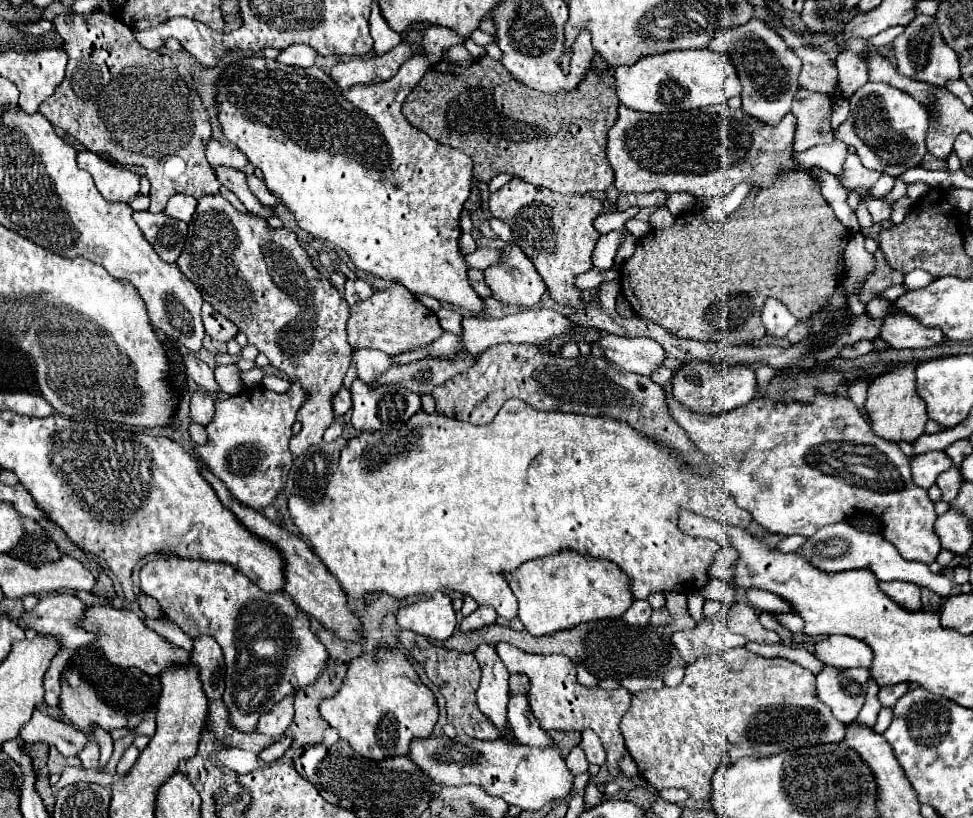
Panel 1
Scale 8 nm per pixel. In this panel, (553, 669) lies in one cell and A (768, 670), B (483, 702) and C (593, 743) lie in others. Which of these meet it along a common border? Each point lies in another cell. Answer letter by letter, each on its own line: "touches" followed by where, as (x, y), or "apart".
A: touches (619, 723)
B: touches (501, 660)
C: touches (599, 740)

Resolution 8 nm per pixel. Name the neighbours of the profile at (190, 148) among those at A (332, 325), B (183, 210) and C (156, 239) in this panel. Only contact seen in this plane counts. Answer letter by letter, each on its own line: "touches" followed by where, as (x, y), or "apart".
A: touches (226, 199)
B: touches (178, 194)
C: touches (154, 212)

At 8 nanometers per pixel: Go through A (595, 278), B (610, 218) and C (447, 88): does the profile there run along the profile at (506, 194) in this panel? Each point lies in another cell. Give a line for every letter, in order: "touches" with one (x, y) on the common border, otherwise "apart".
A: touches (578, 275)
B: touches (593, 223)
C: touches (548, 188)

